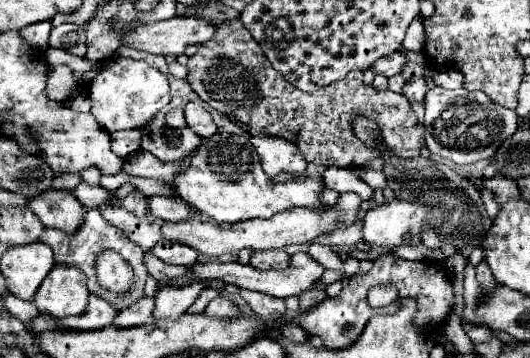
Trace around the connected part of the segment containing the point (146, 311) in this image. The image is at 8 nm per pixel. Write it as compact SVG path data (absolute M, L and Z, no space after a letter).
M143 296L143 298L141 298L141 300L137 300L133 306L125 308L123 312L119 312L119 314L117 314L117 318L115 318L115 322L117 322L119 326L145 324L145 322L151 318L153 306L155 306L155 298Z

